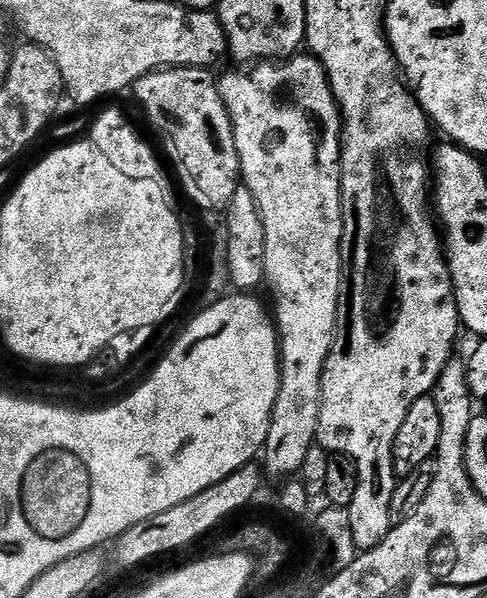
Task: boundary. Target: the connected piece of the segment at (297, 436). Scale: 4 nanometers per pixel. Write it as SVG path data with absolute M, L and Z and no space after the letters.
M297 54L297 55L295 55L295 56L293 56L293 57L291 57L291 58L285 58L285 59L283 59L283 60L281 60L281 61L279 61L279 62L260 62L260 63L257 63L257 64L256 64L256 65L255 65L255 66L252 66L252 67L249 67L249 68L248 68L248 69L247 69L247 70L244 70L244 71L240 71L240 72L228 72L228 73L226 73L226 74L225 74L225 76L224 76L224 77L223 77L223 76L222 76L222 75L221 75L221 76L220 76L220 77L219 77L219 80L218 80L218 83L219 83L219 85L220 85L220 93L221 93L221 94L222 94L222 98L223 98L223 99L224 99L224 101L225 101L225 102L226 102L226 106L227 106L227 107L228 107L228 112L229 112L229 113L230 113L230 114L231 114L231 115L232 115L232 125L233 125L233 126L234 126L234 142L235 142L235 143L236 143L236 145L237 145L237 146L238 146L238 154L239 154L239 155L240 155L240 170L241 170L241 173L242 173L242 184L243 184L243 187L245 187L245 188L249 188L249 189L250 189L250 190L251 190L251 192L252 192L252 193L253 193L253 194L254 194L254 198L255 198L255 199L256 199L256 201L257 201L257 202L258 202L258 208L259 208L259 210L260 210L260 213L261 213L261 214L262 214L262 224L263 224L263 225L264 225L264 226L266 226L266 254L265 254L265 255L264 255L264 261L265 261L265 262L266 262L266 284L267 284L267 287L269 287L269 286L270 286L270 287L272 287L272 300L273 300L273 302L274 302L274 303L276 303L276 308L275 308L275 307L274 307L274 323L275 323L275 326L276 326L276 331L277 331L277 332L279 332L279 333L280 333L280 390L279 390L279 392L278 392L278 398L277 398L277 399L276 399L276 402L275 402L275 404L274 404L274 410L273 410L273 411L272 411L272 421L271 421L271 422L270 422L270 430L269 430L269 431L268 431L268 437L267 437L267 438L266 438L266 442L265 442L265 443L264 443L264 447L263 447L263 449L262 449L262 461L263 461L263 460L264 460L264 464L265 464L265 465L264 465L264 464L263 464L263 467L264 467L264 468L265 468L265 469L266 469L266 472L267 472L267 468L266 468L266 467L268 467L268 472L269 472L269 474L270 474L270 475L272 475L272 476L273 476L273 478L274 478L274 479L276 479L276 480L280 480L280 481L279 481L279 482L284 482L284 481L287 481L287 480L288 480L288 479L289 479L289 478L292 478L292 477L295 477L295 476L296 476L296 475L297 475L297 473L299 473L299 470L300 470L300 467L302 467L302 465L304 465L304 463L305 463L305 462L306 462L306 454L310 454L310 450L311 450L311 449L312 449L312 448L315 448L315 447L317 447L317 442L316 442L316 435L317 435L317 434L318 434L318 418L319 418L319 417L320 417L320 407L321 407L321 406L322 406L322 378L323 378L323 377L324 377L324 367L325 367L325 366L326 366L326 362L327 362L327 361L328 361L328 355L329 355L329 354L330 354L330 353L331 353L331 352L332 352L332 346L333 346L333 344L335 344L335 342L336 342L336 337L337 337L337 335L338 335L338 325L339 325L339 324L340 324L340 323L341 323L341 320L342 320L342 277L343 277L343 276L344 276L344 275L345 275L345 272L346 272L346 264L345 264L345 261L344 261L344 260L343 260L343 259L342 259L342 245L343 245L343 243L344 243L344 207L343 207L343 206L342 206L342 198L341 198L341 197L340 197L340 145L341 145L341 143L342 143L342 117L341 117L341 114L340 114L340 106L339 106L339 104L337 104L337 102L336 102L336 95L334 95L334 94L333 94L333 92L332 92L332 87L331 87L331 86L330 86L330 82L329 82L329 81L328 81L328 75L327 75L327 74L326 74L326 70L325 70L325 69L324 69L324 68L323 68L323 67L322 67L322 66L321 66L321 65L320 65L320 62L319 62L319 60L317 60L317 59L316 59L316 57L315 57L315 56L313 56L313 55L311 55L311 54Z

